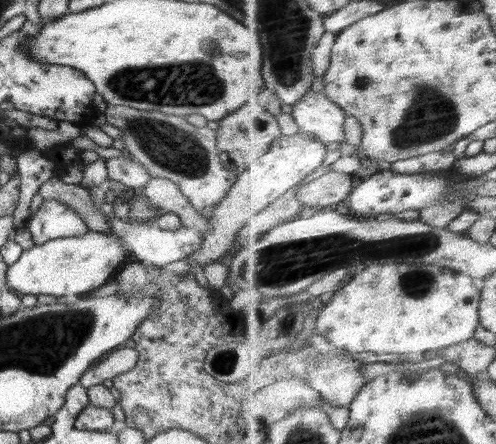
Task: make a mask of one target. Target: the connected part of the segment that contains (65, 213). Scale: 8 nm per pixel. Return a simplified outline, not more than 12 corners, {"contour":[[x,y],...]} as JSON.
{"contour":[[58,199],[26,220],[35,245],[82,237],[84,219]]}

